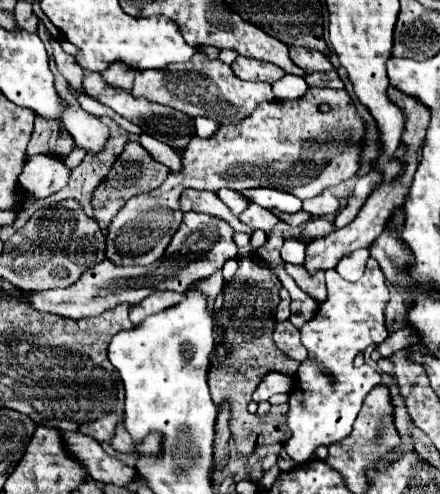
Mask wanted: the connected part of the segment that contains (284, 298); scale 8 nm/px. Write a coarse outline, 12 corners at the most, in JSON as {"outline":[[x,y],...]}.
{"outline":[[281,288],[277,312],[277,322],[289,318],[289,292]]}

